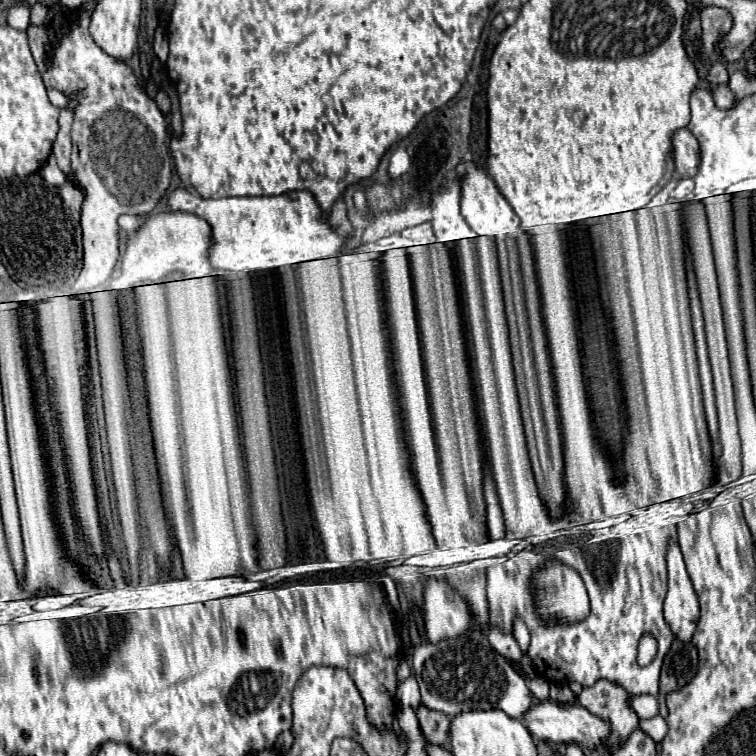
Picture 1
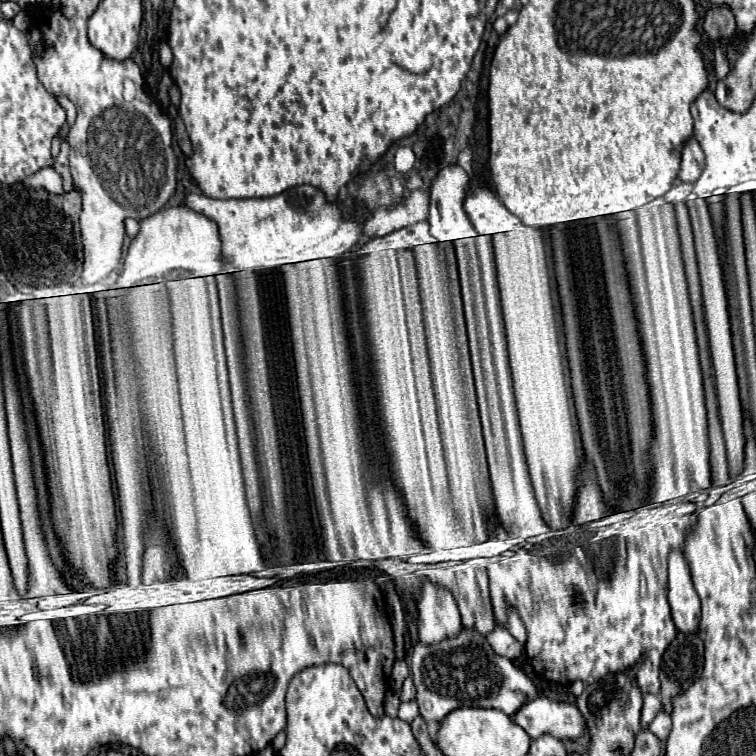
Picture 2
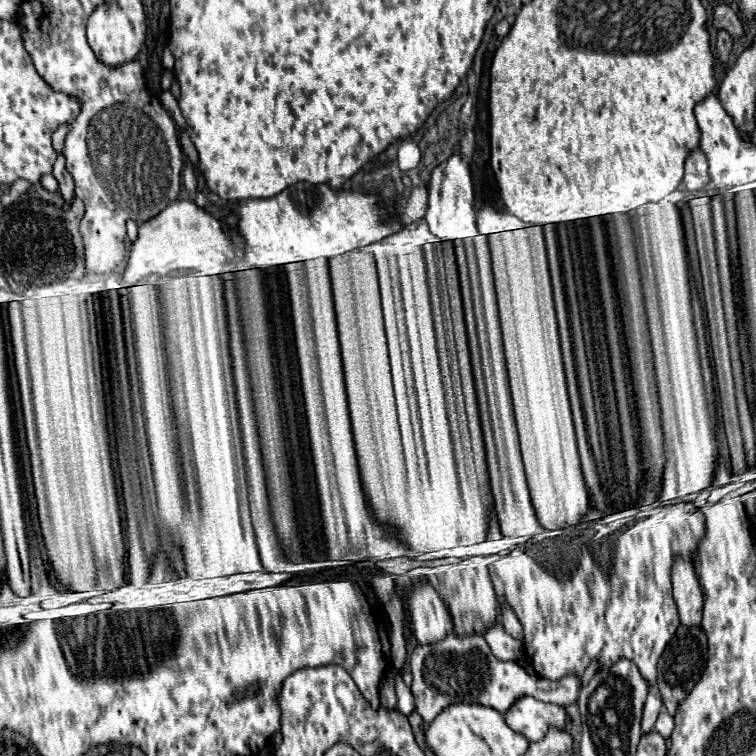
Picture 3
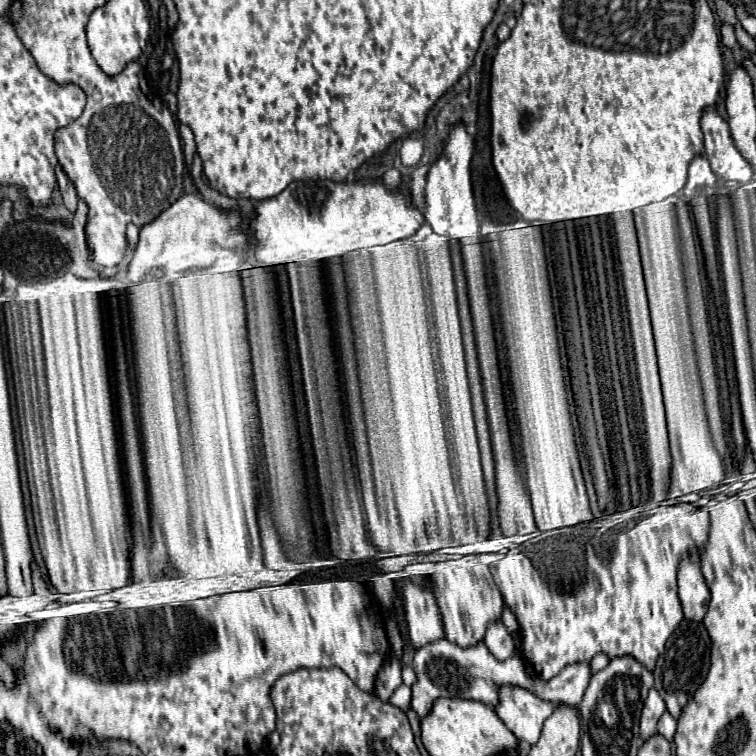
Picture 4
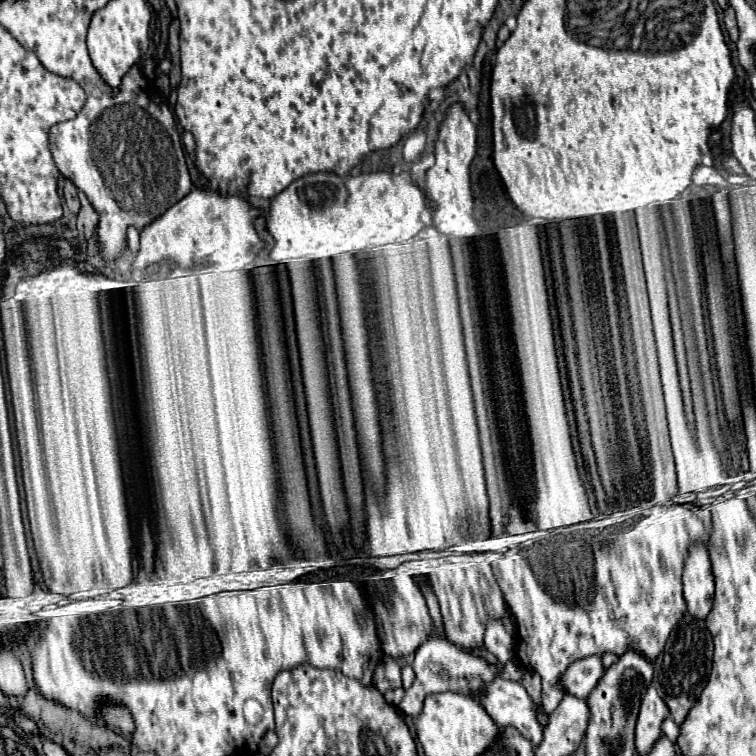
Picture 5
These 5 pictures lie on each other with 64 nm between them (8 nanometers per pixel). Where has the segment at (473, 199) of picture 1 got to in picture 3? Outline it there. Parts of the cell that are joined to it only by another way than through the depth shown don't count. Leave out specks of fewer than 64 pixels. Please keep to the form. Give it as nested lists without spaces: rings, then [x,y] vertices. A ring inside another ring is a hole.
[[[482,206],[478,212],[478,232],[488,236],[492,232],[504,232],[504,230],[516,230],[516,228],[524,228],[526,224],[522,220],[518,220],[516,216],[508,214],[508,212],[498,212],[492,206]]]

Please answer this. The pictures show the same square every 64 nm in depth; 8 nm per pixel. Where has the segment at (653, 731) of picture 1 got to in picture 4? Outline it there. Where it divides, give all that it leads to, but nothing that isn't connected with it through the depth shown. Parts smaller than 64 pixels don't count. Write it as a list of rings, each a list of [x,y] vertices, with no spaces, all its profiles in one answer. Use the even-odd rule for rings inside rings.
[[[664,712],[664,716],[660,718],[658,732],[660,732],[666,740],[670,740],[670,742],[672,742],[672,738],[674,738],[674,734],[676,734],[676,720],[674,720],[668,712]]]

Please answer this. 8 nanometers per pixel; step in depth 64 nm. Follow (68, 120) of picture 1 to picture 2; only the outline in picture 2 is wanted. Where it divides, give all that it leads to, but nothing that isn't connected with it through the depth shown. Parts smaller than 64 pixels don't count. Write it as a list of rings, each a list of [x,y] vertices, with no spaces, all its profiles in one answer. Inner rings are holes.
[[[66,140],[62,142],[62,148],[60,148],[60,154],[54,162],[54,170],[62,176],[62,182],[64,182],[64,192],[70,192],[74,186],[72,186],[72,176],[70,170],[68,170],[68,144]]]

